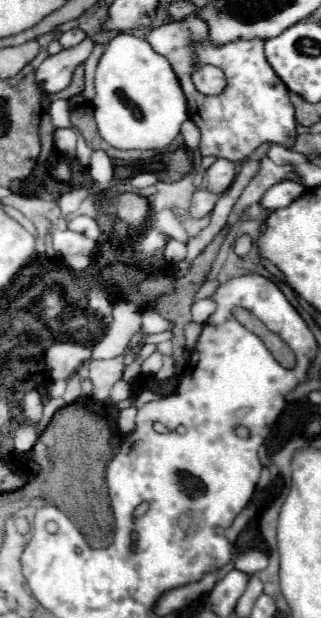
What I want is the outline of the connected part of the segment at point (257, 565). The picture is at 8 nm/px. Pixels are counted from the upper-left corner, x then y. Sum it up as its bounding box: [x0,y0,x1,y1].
[234,551,268,573]

